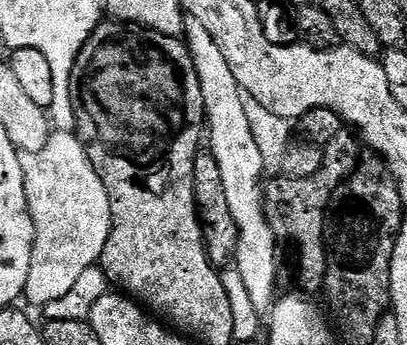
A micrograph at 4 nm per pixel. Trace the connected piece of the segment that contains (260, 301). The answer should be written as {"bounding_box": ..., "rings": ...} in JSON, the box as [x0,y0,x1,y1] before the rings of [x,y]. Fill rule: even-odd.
{"bounding_box":[184,19,279,314],"rings":[[[186,19],[184,39],[188,43],[195,74],[199,78],[199,90],[203,90],[207,147],[215,154],[215,162],[219,162],[219,174],[223,174],[223,191],[227,194],[227,207],[231,209],[231,218],[235,218],[235,226],[239,230],[235,267],[239,274],[243,274],[243,282],[247,285],[247,294],[255,305],[255,310],[269,314],[272,313],[273,305],[279,296],[279,241],[265,220],[265,194],[263,179],[261,180],[261,176],[266,175],[263,157],[259,154],[259,146],[255,146],[251,125],[248,124],[247,113],[243,110],[239,82],[235,82],[235,74],[231,74],[231,66],[227,66],[223,50],[219,50],[219,46],[215,46],[215,38],[207,34],[207,26],[195,19]]]}

